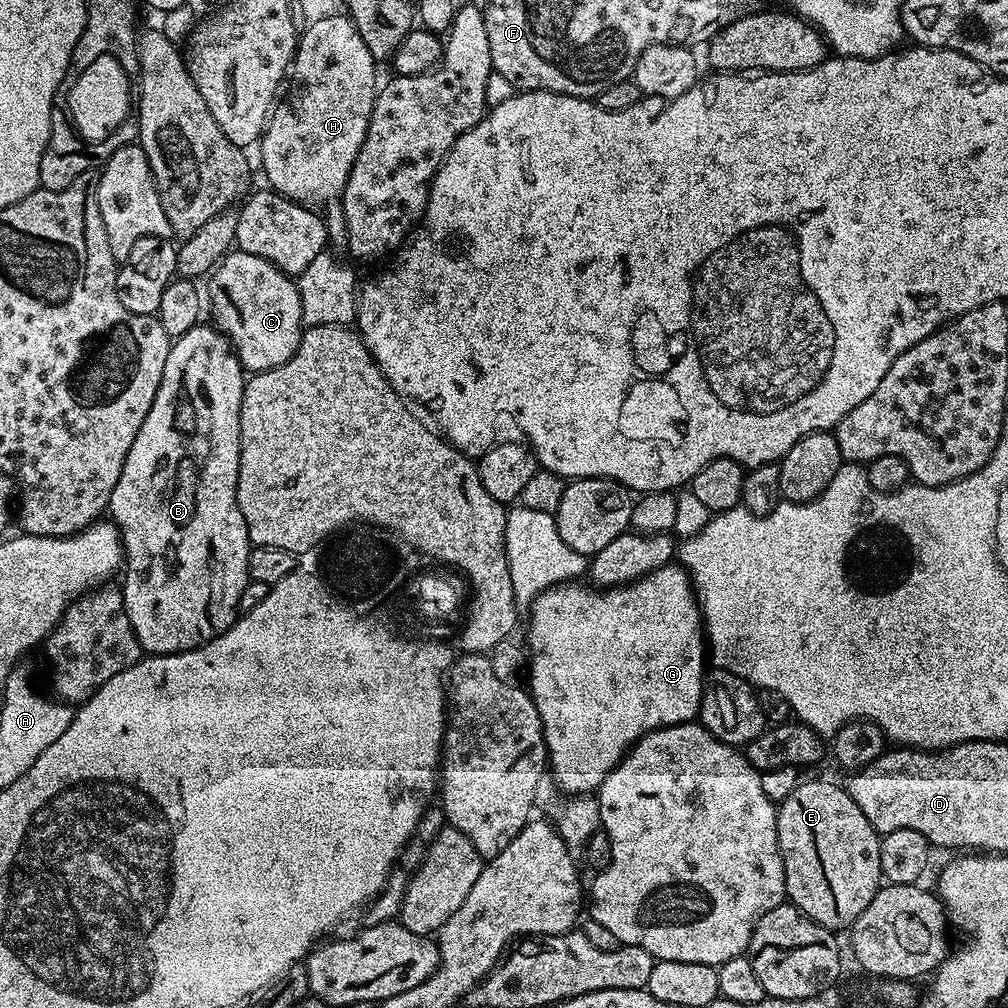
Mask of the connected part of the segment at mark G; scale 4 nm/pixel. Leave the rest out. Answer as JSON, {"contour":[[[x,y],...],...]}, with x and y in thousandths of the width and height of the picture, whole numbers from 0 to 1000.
{"contour":[[[678,563],[650,563],[648,567],[636,571],[634,575],[628,575],[626,579],[598,585],[587,583],[578,583],[575,577],[553,579],[551,583],[542,584],[526,600],[528,612],[524,615],[524,639],[522,638],[523,646],[526,648],[526,658],[522,663],[522,675],[524,671],[522,683],[531,695],[532,704],[536,709],[546,769],[560,788],[590,787],[594,783],[595,777],[619,753],[623,743],[631,735],[636,734],[641,727],[651,726],[655,722],[664,722],[670,718],[689,715],[691,713],[690,705],[694,702],[694,666],[698,663],[698,655],[700,659],[700,639],[696,634],[696,608],[687,573]]]}

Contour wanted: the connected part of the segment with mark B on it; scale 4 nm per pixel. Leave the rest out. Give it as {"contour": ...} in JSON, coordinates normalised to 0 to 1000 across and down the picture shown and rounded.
{"contour":[[[209,320],[194,321],[185,331],[171,337],[171,346],[165,351],[165,363],[161,363],[161,379],[157,383],[157,391],[149,403],[149,411],[141,419],[137,427],[137,435],[133,435],[133,442],[129,442],[129,450],[125,450],[125,458],[121,462],[121,470],[117,474],[117,482],[107,495],[106,511],[115,525],[119,528],[119,537],[123,539],[123,555],[125,563],[122,564],[123,604],[125,613],[129,613],[129,621],[133,621],[133,629],[137,633],[140,644],[152,651],[164,651],[174,647],[187,647],[190,643],[197,643],[213,631],[218,631],[230,623],[230,618],[238,607],[240,585],[244,585],[247,577],[246,549],[248,537],[244,518],[240,514],[240,506],[236,506],[234,497],[234,483],[236,482],[236,462],[238,461],[238,404],[242,394],[244,380],[244,366],[238,361],[230,340],[217,325]]]}

